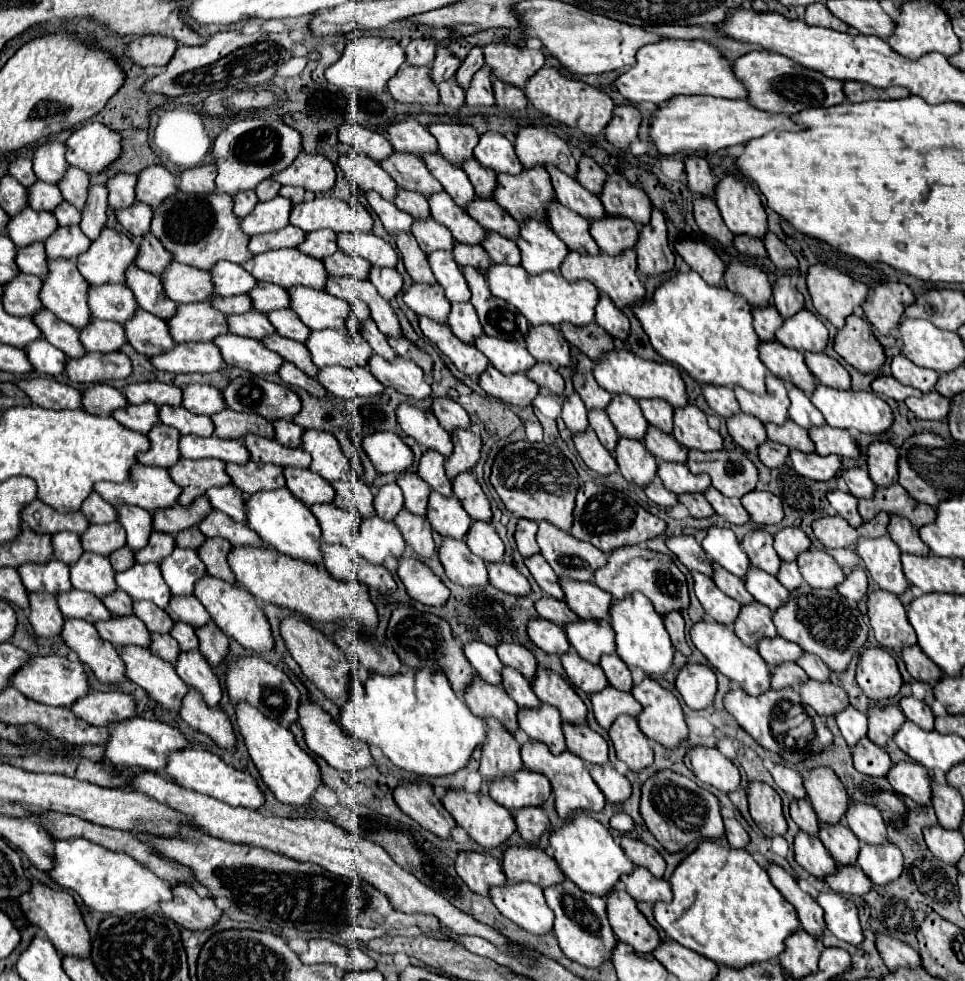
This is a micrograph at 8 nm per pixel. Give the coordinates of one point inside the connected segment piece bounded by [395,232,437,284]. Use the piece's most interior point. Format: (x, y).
(415, 259)

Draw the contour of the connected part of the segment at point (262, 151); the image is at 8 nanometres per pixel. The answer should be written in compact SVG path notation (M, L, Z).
M237 120L229 124L213 142L213 162L217 166L217 190L235 194L239 190L255 190L261 180L271 178L271 174L285 170L295 156L301 152L301 136L291 126L281 120Z

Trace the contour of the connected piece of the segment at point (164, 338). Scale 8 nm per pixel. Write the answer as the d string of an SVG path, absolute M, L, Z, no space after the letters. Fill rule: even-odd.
M137 308L135 314L123 324L127 342L145 356L155 356L171 350L175 342L167 332L165 320L149 314L143 308Z

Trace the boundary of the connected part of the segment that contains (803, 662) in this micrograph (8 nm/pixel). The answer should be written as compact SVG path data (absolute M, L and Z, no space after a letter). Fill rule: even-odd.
M803 652L803 656L797 660L797 664L807 672L807 676L809 676L809 678L819 680L819 682L829 680L829 668L827 668L827 664L825 664L819 656Z

